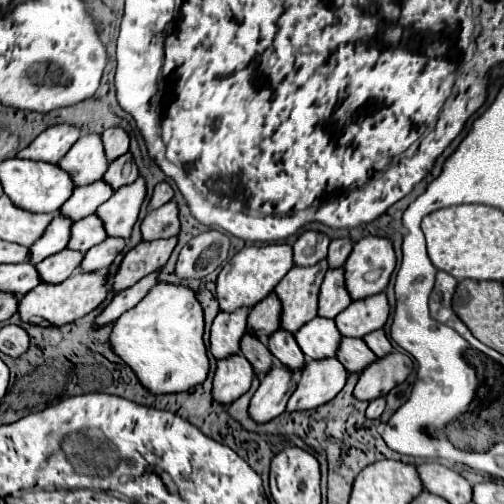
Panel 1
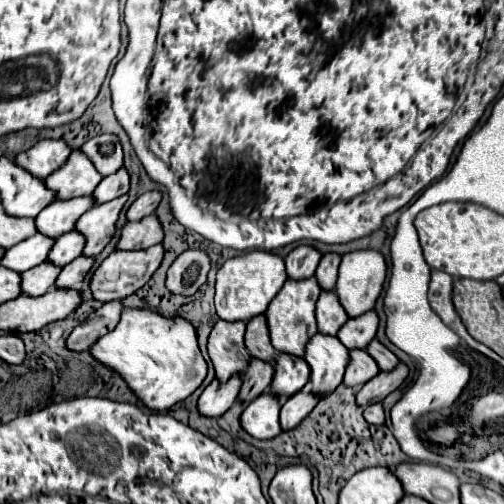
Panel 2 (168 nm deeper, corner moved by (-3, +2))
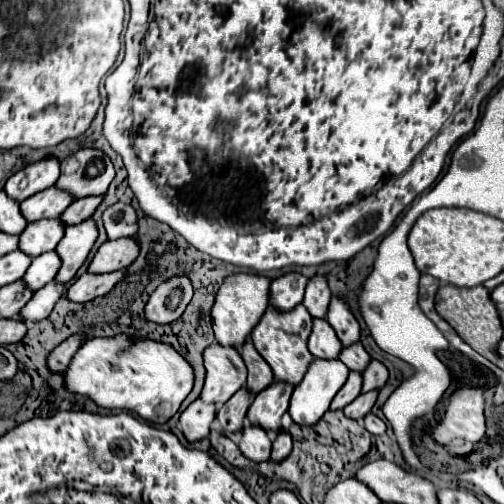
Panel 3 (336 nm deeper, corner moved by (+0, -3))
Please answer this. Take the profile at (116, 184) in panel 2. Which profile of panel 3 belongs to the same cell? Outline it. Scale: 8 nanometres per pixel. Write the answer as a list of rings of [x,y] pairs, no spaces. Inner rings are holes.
[[[102,195],[98,197],[82,197],[82,199],[76,199],[74,203],[70,203],[70,207],[62,213],[62,223],[68,227],[68,225],[78,225],[82,221],[86,221],[94,209],[100,205],[102,201]]]

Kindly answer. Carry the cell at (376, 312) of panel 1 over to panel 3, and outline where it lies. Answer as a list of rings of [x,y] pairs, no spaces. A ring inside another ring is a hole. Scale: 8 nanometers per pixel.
[[[354,343],[354,345],[346,347],[346,349],[342,349],[340,361],[342,361],[350,371],[362,373],[364,367],[370,363],[370,355],[364,351],[362,343]]]

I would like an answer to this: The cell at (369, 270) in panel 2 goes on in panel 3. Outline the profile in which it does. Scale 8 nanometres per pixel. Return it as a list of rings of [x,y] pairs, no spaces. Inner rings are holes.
[[[332,299],[332,301],[330,301],[326,321],[328,321],[328,323],[332,325],[332,329],[336,331],[342,347],[350,347],[350,345],[358,343],[360,325],[358,325],[356,317],[350,313],[348,305],[346,305],[342,299]]]

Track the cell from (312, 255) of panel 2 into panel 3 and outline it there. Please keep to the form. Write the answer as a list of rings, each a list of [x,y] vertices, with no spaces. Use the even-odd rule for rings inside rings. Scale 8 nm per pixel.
[[[288,273],[280,279],[274,279],[270,283],[270,301],[268,307],[280,311],[280,313],[288,313],[292,311],[296,305],[302,303],[304,299],[304,287],[306,287],[306,277],[300,273]]]

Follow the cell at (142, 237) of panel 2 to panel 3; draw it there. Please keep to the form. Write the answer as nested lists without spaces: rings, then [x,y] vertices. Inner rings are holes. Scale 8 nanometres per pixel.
[[[132,237],[106,241],[88,265],[88,273],[112,273],[126,269],[138,257],[138,245]]]

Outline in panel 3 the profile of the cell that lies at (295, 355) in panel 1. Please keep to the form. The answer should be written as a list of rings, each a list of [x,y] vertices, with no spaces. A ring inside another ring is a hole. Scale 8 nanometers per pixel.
[[[272,383],[268,389],[260,391],[248,409],[250,425],[262,427],[264,431],[280,433],[282,415],[288,411],[292,389],[294,387],[290,387],[288,383]]]

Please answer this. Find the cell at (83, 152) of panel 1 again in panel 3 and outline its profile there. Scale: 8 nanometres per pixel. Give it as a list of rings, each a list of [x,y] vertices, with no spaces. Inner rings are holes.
[[[50,187],[46,191],[40,191],[38,195],[32,195],[30,199],[24,199],[20,203],[22,217],[28,223],[34,223],[38,219],[56,219],[62,215],[62,211],[72,203],[74,199],[56,187]]]

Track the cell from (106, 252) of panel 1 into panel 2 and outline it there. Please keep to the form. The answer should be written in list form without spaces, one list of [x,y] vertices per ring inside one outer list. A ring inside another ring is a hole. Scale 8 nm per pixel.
[[[79,256],[69,266],[65,266],[57,278],[57,288],[79,288],[87,276],[87,272],[93,268],[95,258]]]

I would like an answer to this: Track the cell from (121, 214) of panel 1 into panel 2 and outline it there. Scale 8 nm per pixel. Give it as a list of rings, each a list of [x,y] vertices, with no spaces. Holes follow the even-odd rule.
[[[125,194],[121,198],[97,204],[77,220],[75,228],[81,234],[85,234],[85,238],[87,238],[87,244],[83,250],[85,256],[97,256],[109,244],[109,240],[115,236],[115,224],[119,220],[119,214],[121,214],[127,198],[129,196]]]

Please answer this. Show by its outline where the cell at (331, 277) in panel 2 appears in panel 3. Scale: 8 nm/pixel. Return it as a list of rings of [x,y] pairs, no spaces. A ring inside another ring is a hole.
[[[316,275],[306,285],[306,295],[304,295],[302,305],[308,309],[308,313],[314,319],[324,319],[326,317],[326,311],[328,311],[328,303],[330,303],[328,283],[326,283],[324,277]]]

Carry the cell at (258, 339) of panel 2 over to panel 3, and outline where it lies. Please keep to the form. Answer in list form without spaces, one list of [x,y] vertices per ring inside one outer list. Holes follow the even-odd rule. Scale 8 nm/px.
[[[248,339],[248,343],[240,349],[240,355],[248,367],[248,381],[246,381],[246,389],[252,395],[258,395],[260,391],[264,391],[270,383],[272,383],[272,371],[268,367],[268,363],[258,355],[258,351],[252,347],[252,341]]]

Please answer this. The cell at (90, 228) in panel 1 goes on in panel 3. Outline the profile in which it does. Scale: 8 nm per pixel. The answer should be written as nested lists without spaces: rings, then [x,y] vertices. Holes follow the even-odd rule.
[[[48,251],[46,255],[32,259],[30,267],[26,269],[26,275],[22,277],[24,287],[32,293],[42,289],[46,283],[54,279],[54,275],[58,273],[58,267],[60,267],[60,257],[56,255],[56,251]]]

